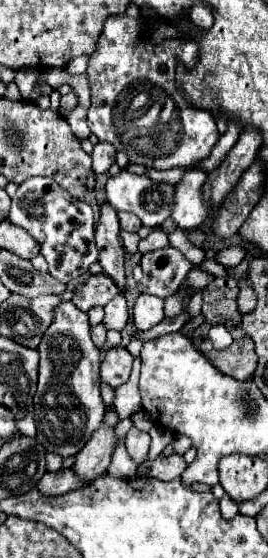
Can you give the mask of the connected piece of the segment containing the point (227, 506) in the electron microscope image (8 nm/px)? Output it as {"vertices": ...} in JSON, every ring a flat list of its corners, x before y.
{"vertices":[[223,496,223,498,221,498,221,516,223,516,225,520,231,520,231,518,237,516,237,512,239,512,237,504,235,504,229,496]]}

